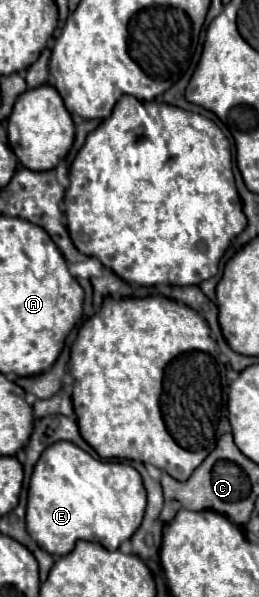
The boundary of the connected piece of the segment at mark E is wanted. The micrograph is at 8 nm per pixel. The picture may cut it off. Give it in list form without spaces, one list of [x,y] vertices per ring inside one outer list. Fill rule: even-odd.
[[[72,442],[46,448],[34,466],[28,488],[26,528],[32,540],[48,554],[64,556],[78,540],[98,542],[116,550],[142,524],[146,510],[146,488],[138,470],[130,464],[92,458]]]

